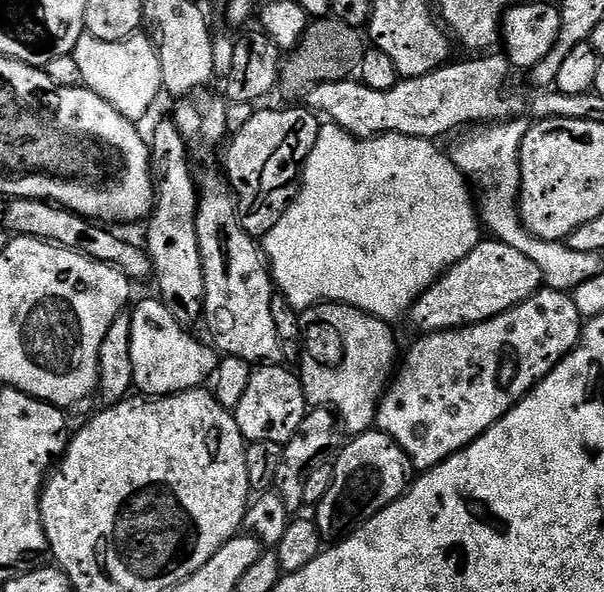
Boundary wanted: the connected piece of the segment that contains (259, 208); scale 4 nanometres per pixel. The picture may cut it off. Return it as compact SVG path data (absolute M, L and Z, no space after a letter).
M308 108L301 110L261 110L258 109L247 120L242 130L228 139L229 151L225 154L224 177L227 179L229 188L237 200L237 218L242 228L252 238L261 240L275 224L285 215L285 209L297 196L298 182L305 161L309 158L311 148L315 148L315 140L319 136L322 123L318 115Z

